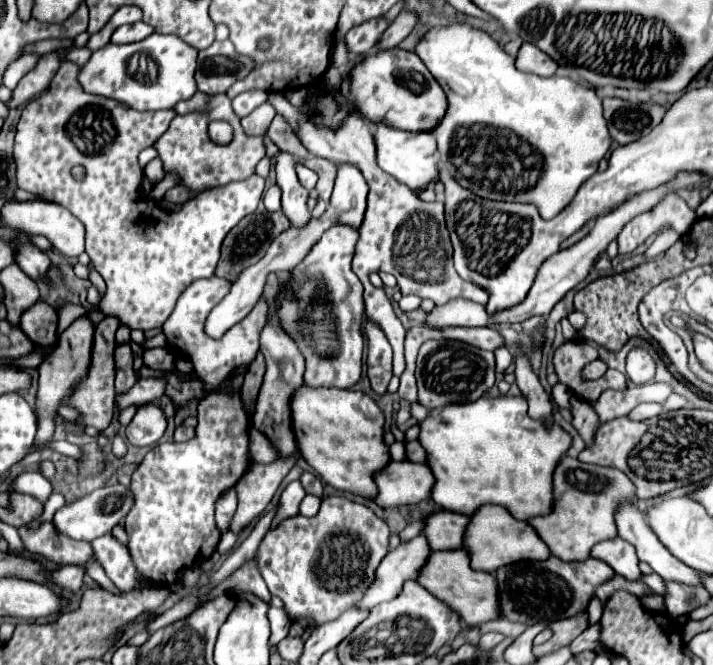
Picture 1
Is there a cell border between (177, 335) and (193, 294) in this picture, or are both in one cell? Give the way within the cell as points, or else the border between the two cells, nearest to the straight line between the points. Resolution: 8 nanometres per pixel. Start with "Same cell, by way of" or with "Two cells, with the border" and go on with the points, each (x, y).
Same cell, by way of (181, 313)

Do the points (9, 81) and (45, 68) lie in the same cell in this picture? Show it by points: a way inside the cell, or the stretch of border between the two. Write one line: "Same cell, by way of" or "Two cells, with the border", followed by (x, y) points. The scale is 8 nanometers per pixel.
Two cells, with the border (13, 90), (17, 87), (20, 79), (34, 68), (40, 55)

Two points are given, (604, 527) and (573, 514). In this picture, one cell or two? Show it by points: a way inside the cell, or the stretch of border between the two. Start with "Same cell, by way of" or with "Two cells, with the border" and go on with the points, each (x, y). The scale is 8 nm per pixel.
Same cell, by way of (589, 518)

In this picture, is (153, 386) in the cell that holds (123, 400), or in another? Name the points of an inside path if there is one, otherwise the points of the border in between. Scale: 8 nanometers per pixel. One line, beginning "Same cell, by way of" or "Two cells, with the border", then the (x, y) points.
Same cell, by way of (140, 397)

